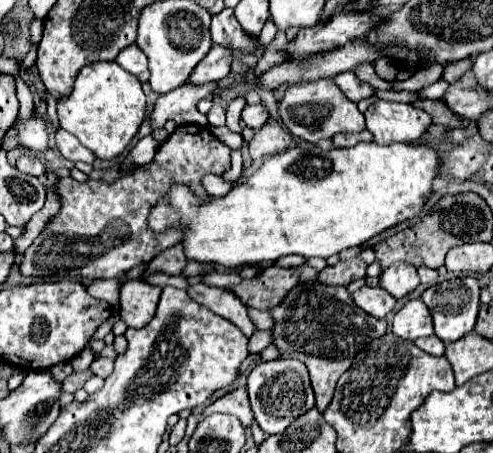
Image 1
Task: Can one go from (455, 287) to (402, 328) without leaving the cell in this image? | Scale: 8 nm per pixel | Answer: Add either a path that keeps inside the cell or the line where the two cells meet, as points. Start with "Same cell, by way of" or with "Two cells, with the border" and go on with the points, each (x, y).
Two cells, with the border (421, 298), (421, 301), (425, 303), (425, 305), (429, 308), (429, 311), (431, 312), (431, 317), (434, 325), (434, 334)

